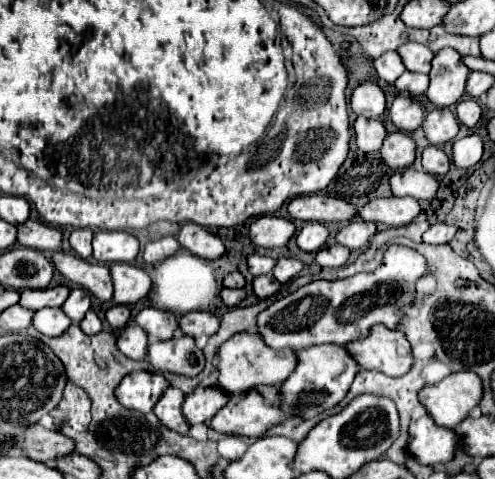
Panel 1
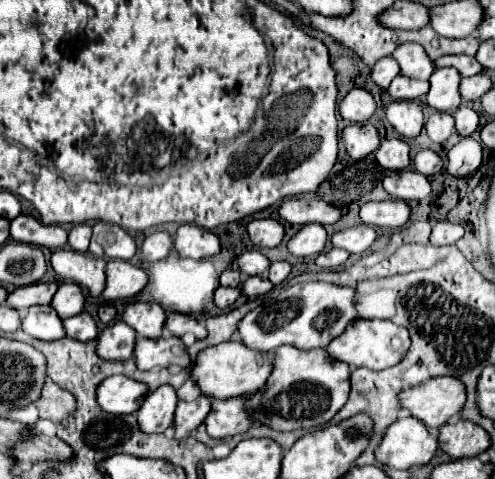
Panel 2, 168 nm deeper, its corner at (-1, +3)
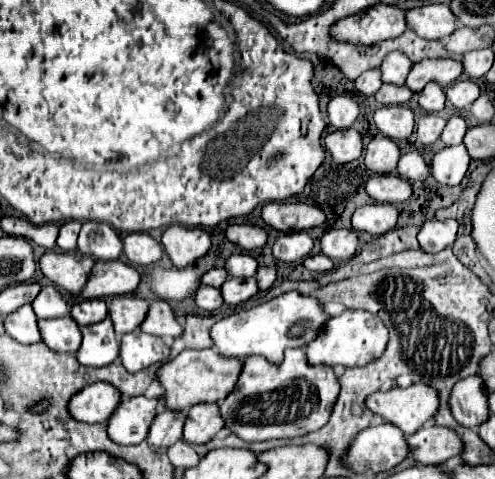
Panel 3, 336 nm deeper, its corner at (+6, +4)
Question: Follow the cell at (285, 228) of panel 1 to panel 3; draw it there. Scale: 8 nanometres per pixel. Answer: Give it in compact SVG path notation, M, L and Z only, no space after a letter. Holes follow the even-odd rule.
M231 224L227 228L227 240L243 250L255 250L267 244L267 230L255 224Z

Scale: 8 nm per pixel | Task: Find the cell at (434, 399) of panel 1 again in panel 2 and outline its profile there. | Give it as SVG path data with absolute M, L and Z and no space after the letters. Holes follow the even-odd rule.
M432 377L398 393L400 407L408 409L412 417L420 419L430 431L440 429L452 415L464 407L464 385L454 377Z

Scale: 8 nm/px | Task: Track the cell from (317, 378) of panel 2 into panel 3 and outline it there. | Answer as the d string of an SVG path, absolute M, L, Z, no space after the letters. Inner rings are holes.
M285 350L281 364L269 364L263 356L245 358L237 388L221 402L225 426L247 442L293 438L321 428L337 402L339 380L331 366L313 366L305 360L305 350Z

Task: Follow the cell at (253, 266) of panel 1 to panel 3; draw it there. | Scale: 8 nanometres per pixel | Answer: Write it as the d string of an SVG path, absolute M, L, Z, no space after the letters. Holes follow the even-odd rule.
M239 252L239 254L231 254L225 262L225 270L229 272L229 276L237 276L237 278L249 278L255 276L257 272L257 260L251 254Z

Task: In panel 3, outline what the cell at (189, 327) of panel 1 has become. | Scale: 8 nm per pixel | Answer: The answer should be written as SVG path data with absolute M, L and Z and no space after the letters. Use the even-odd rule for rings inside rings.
M153 300L151 302L151 308L147 312L147 318L145 322L141 324L141 330L145 334L153 334L153 336L181 336L183 328L181 324L177 322L173 310L169 308L169 304L165 300Z

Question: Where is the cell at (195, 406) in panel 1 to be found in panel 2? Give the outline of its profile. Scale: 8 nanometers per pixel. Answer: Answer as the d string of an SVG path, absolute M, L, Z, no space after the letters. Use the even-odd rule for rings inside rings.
M198 397L192 403L180 401L174 413L174 439L186 439L198 425L202 425L210 405L212 399L208 397Z

